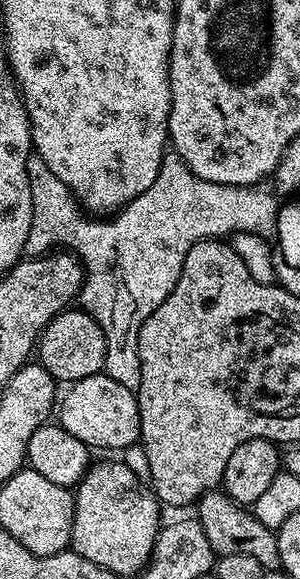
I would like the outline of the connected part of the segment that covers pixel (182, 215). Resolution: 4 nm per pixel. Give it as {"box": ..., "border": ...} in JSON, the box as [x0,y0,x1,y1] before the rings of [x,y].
{"box":[28,155,280,391],"border":[[[32,155],[28,159],[28,181],[32,194],[32,211],[34,212],[32,227],[28,231],[28,246],[50,245],[46,247],[61,247],[63,250],[73,253],[74,256],[82,262],[84,280],[80,294],[80,305],[81,308],[86,310],[88,315],[92,315],[92,319],[96,319],[96,323],[100,323],[100,327],[104,331],[104,339],[106,340],[106,368],[104,372],[112,379],[116,379],[116,383],[124,383],[124,387],[135,391],[140,387],[140,367],[142,366],[140,363],[140,347],[138,346],[140,327],[144,327],[148,315],[152,315],[152,311],[156,311],[156,307],[160,307],[160,303],[164,303],[164,299],[168,299],[172,287],[176,287],[176,283],[180,279],[180,271],[184,267],[184,259],[188,255],[190,248],[196,243],[207,239],[226,239],[240,232],[252,232],[267,239],[273,238],[277,227],[278,210],[280,208],[280,201],[277,201],[279,198],[275,196],[273,192],[270,194],[268,190],[262,189],[263,187],[208,183],[204,179],[197,177],[177,155],[167,155],[163,157],[162,166],[156,175],[156,183],[152,183],[152,187],[148,187],[148,191],[144,191],[144,195],[140,195],[136,199],[129,201],[123,209],[118,210],[118,212],[113,214],[109,219],[99,219],[94,215],[84,215],[84,210],[82,206],[79,205],[77,197],[74,196],[73,189],[69,189],[67,185],[60,183],[60,179],[56,179],[56,175],[52,175],[50,168],[36,155]]]}

